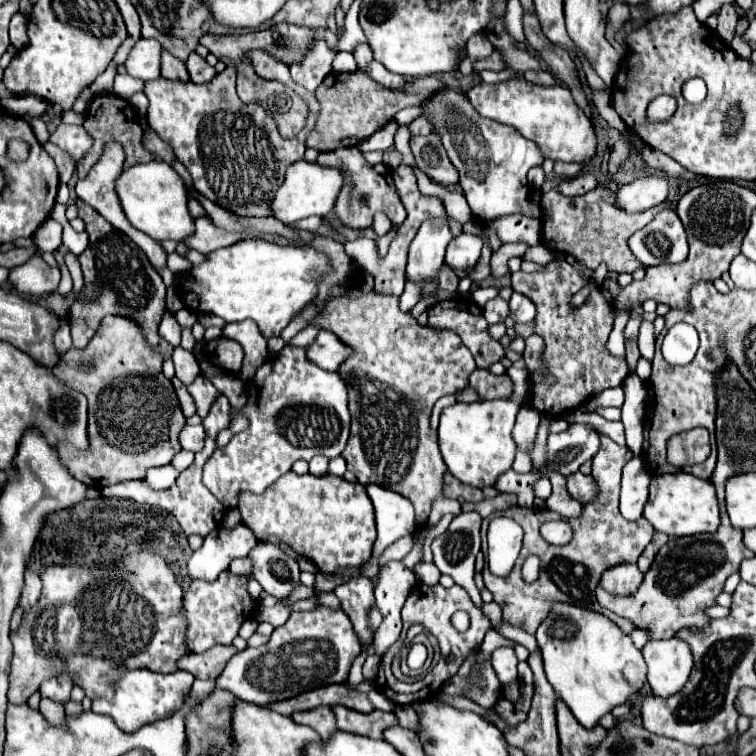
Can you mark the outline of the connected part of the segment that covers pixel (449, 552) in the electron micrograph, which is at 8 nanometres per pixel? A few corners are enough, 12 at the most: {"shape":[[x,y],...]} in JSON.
{"shape":[[460,513],[432,541],[434,565],[482,607],[474,585],[478,513]]}

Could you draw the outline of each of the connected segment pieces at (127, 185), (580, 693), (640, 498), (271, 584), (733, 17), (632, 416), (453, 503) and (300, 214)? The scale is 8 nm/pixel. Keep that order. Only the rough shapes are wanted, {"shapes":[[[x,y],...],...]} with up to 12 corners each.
{"shapes":[[[164,161],[124,171],[128,221],[156,241],[194,231],[182,177]],[[554,603],[536,631],[550,685],[594,729],[646,683],[630,637]],[[640,459],[622,473],[620,513],[640,519],[650,475]],[[272,543],[250,555],[254,579],[276,599],[300,585],[300,569]],[[732,5],[718,13],[718,37],[730,45],[738,15]],[[636,373],[622,383],[626,445],[641,456],[648,389]],[[436,497],[428,517],[436,525],[446,513],[458,515],[460,503],[456,499]],[[292,163],[272,201],[286,225],[334,209],[344,175]]]}

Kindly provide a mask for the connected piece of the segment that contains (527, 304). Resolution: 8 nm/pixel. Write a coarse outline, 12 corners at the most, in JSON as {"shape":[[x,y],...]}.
{"shape":[[520,293],[510,299],[514,323],[534,321],[536,307]]}

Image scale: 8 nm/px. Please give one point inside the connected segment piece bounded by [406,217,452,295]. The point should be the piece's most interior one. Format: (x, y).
(427, 250)

